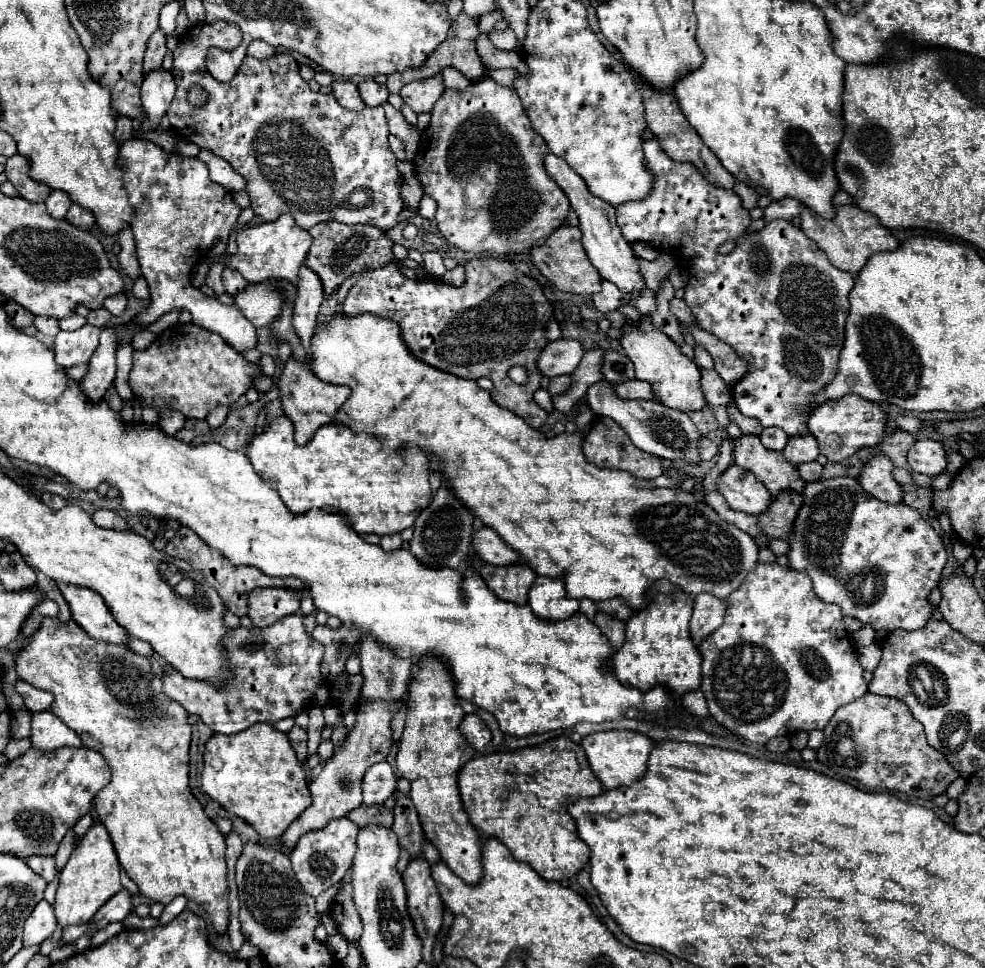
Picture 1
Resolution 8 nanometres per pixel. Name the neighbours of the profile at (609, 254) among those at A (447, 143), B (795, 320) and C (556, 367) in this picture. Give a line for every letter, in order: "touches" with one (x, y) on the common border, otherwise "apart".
A: touches (555, 181)
B: touches (618, 227)
C: apart

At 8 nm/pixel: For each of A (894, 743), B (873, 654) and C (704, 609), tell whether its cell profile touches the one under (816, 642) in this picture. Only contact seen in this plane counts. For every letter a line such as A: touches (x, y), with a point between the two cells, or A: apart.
A: touches (841, 706)
B: touches (857, 660)
C: touches (716, 629)

